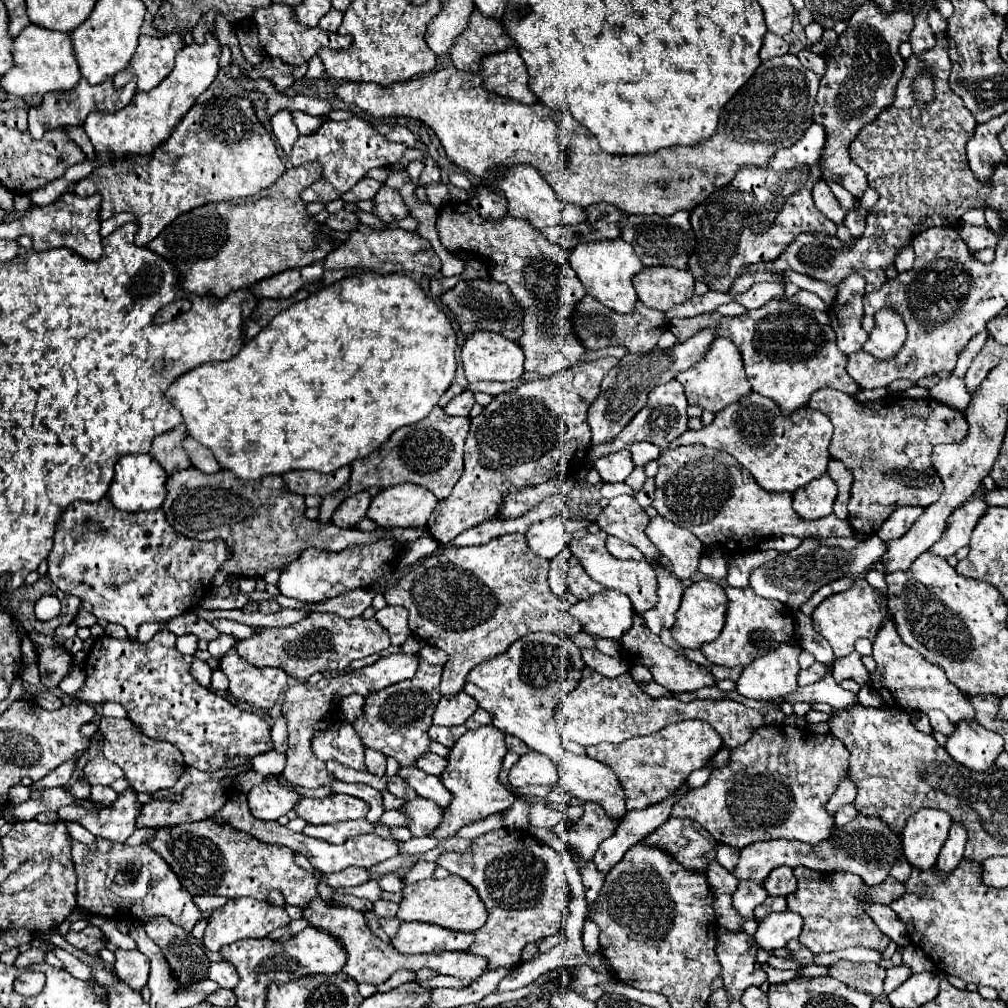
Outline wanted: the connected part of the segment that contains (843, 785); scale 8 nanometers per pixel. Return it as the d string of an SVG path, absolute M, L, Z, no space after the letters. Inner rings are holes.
M846 771L846 775L842 775L842 781L840 781L840 785L838 785L838 789L836 789L836 793L826 809L830 809L830 813L834 813L840 805L854 801L854 797L856 797L856 785L850 779L850 773Z

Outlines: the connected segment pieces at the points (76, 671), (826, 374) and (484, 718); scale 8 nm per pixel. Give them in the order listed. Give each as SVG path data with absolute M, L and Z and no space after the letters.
M74 667L74 669L70 671L70 677L66 677L66 681L60 685L60 689L62 689L66 695L74 697L74 693L80 693L80 691L82 691L84 681L86 681L84 671L82 671L80 667Z
M768 301L760 309L746 311L740 317L728 317L716 313L702 313L690 319L674 319L668 323L678 343L688 341L704 327L714 327L716 337L728 337L742 351L742 361L746 367L752 391L774 399L782 413L792 413L804 407L810 395L822 387L832 387L842 393L854 395L860 387L846 373L848 357L834 345L834 331L830 327L830 317L826 311L814 311L802 305Z
M476 709L474 711L474 715L464 723L468 729L476 729L476 727L480 727L480 725L486 725L486 723L490 723L492 721L492 717L490 717L490 713L486 713L484 709Z

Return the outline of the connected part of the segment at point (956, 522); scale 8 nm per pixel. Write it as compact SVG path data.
M978 499L966 501L964 505L954 509L954 513L948 517L946 533L942 535L942 539L938 543L934 543L930 547L930 551L940 557L948 557L948 555L954 555L960 547L968 545L970 533L986 509L988 509L988 505L982 505L982 501L978 501Z

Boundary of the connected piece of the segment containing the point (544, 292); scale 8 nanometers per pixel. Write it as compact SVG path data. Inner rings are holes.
M452 201L438 211L436 231L448 251L482 255L490 277L508 283L512 295L524 307L524 335L518 343L526 355L526 371L554 375L578 363L586 349L582 349L582 343L572 333L570 315L586 291L570 267L568 251L548 241L524 219L516 219L510 213L496 221L482 219L468 203L458 201Z

